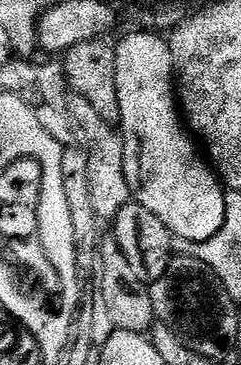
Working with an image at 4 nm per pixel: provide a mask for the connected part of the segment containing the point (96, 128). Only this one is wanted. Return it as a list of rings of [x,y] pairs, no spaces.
[[[79,94],[68,97],[72,121],[76,123],[82,143],[88,153],[88,181],[90,182],[90,202],[94,202],[97,221],[115,221],[116,215],[133,199],[134,189],[128,182],[124,165],[124,138],[106,118],[94,111],[94,106]]]

